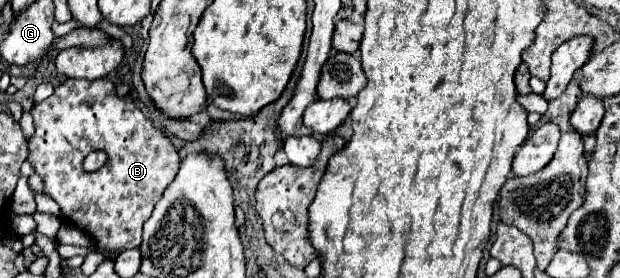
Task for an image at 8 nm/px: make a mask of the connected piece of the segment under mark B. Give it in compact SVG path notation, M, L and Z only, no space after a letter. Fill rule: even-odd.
M106 78L94 82L66 80L50 98L34 104L32 116L36 132L30 138L28 162L32 164L34 172L42 176L44 192L62 208L62 218L88 232L102 254L108 250L122 252L128 248L138 248L142 242L142 224L152 214L156 202L162 198L166 186L174 180L180 168L180 156L172 142L160 130L156 130L150 120L146 120L130 96L120 98L114 84ZM94 150L104 150L108 160L100 170L86 172L82 168L82 160Z

